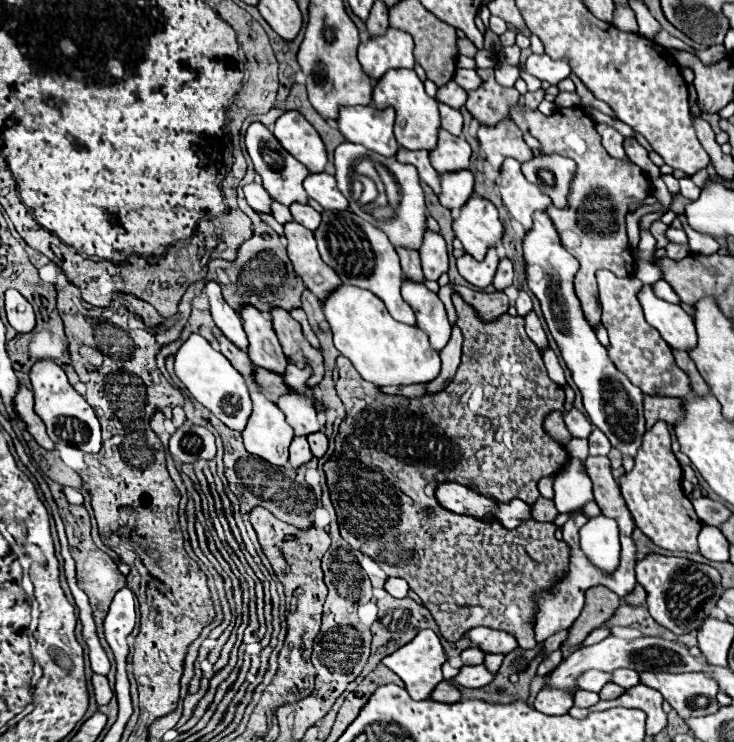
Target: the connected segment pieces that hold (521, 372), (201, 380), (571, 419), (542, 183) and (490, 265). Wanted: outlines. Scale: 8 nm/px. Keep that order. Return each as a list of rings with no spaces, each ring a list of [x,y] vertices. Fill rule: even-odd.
[[[458,294],[452,296],[452,302],[456,306],[456,314],[458,314],[458,328],[462,330],[462,336],[464,336],[464,346],[462,346],[462,362],[458,366],[458,372],[454,376],[454,380],[448,384],[446,390],[438,392],[438,394],[424,394],[422,398],[404,398],[404,396],[386,396],[382,394],[372,382],[366,382],[356,370],[354,366],[350,364],[348,358],[340,356],[336,360],[336,366],[340,370],[340,378],[336,382],[336,394],[338,398],[342,400],[344,408],[346,408],[346,418],[342,420],[340,424],[340,434],[336,436],[336,450],[334,450],[334,456],[330,458],[330,462],[324,464],[324,472],[326,472],[326,478],[328,478],[328,488],[330,488],[330,498],[332,498],[332,504],[336,508],[336,514],[338,514],[338,524],[340,524],[340,534],[342,538],[356,550],[360,550],[362,554],[370,556],[384,572],[386,576],[398,576],[398,578],[404,578],[410,586],[410,590],[414,590],[422,604],[430,610],[430,614],[434,616],[442,636],[448,640],[448,642],[458,642],[470,628],[476,628],[476,626],[488,626],[488,628],[496,628],[496,630],[504,630],[504,632],[510,632],[512,636],[518,638],[518,644],[520,648],[534,648],[536,646],[536,640],[534,640],[534,620],[536,620],[536,604],[534,604],[534,596],[544,590],[544,588],[550,588],[552,584],[556,584],[560,578],[566,576],[568,572],[568,558],[570,558],[570,548],[566,546],[564,540],[556,540],[556,526],[554,524],[546,524],[546,522],[536,522],[536,520],[526,520],[522,522],[518,528],[514,530],[506,530],[500,522],[482,522],[482,520],[476,520],[476,522],[460,522],[460,516],[458,514],[452,514],[448,510],[444,510],[436,498],[434,498],[434,486],[442,484],[442,482],[460,482],[464,486],[470,486],[470,488],[476,488],[480,494],[484,496],[490,496],[498,502],[510,502],[512,498],[520,498],[520,500],[526,500],[526,496],[540,496],[538,494],[538,480],[540,476],[554,476],[558,474],[566,462],[568,462],[568,452],[564,446],[560,446],[546,430],[544,430],[544,418],[558,410],[558,412],[566,412],[564,410],[564,390],[554,384],[550,378],[548,378],[548,372],[544,368],[544,362],[542,362],[542,356],[540,352],[536,350],[536,346],[532,344],[532,340],[526,336],[524,332],[524,318],[522,316],[510,316],[510,314],[504,314],[500,316],[496,322],[482,322],[478,318],[478,314],[474,312],[472,306],[468,306],[464,300],[460,300]],[[460,440],[466,440],[472,444],[474,448],[474,458],[468,462],[468,460],[462,460],[460,458]]]
[[[192,334],[174,356],[174,370],[176,370],[176,376],[188,388],[188,392],[202,406],[206,406],[220,422],[224,422],[230,430],[236,430],[236,432],[242,432],[246,428],[248,416],[252,412],[248,386],[242,374],[228,362],[228,358],[222,352],[214,350],[206,338],[202,338],[200,334]]]
[[[572,408],[572,410],[566,412],[564,422],[566,422],[566,426],[568,426],[568,430],[572,432],[574,438],[588,438],[590,432],[592,432],[590,420],[580,410],[576,410],[576,408]]]
[[[538,154],[522,164],[526,180],[536,184],[544,194],[548,194],[556,208],[566,206],[568,186],[574,178],[574,170],[576,164],[560,154]]]
[[[490,248],[486,258],[482,262],[474,260],[470,254],[464,254],[462,258],[456,260],[456,268],[460,272],[460,276],[470,282],[472,286],[484,290],[486,286],[492,284],[492,278],[496,274],[496,268],[498,268],[498,254],[496,254],[496,248]]]

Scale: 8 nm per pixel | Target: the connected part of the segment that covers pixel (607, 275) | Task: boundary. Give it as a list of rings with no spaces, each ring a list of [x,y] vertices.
[[[608,270],[596,272],[598,290],[600,290],[600,306],[602,306],[602,324],[610,336],[610,350],[608,356],[614,366],[624,372],[632,384],[636,384],[648,396],[674,396],[684,398],[692,392],[688,376],[676,368],[674,356],[670,346],[662,340],[656,328],[652,328],[642,314],[638,292],[642,282],[636,276],[618,278]]]

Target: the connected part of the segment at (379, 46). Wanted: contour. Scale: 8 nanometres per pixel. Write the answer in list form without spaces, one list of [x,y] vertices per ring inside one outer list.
[[[388,28],[384,36],[370,38],[368,44],[360,44],[358,48],[358,60],[362,64],[364,74],[368,74],[370,80],[382,78],[388,70],[394,68],[414,68],[414,56],[412,56],[412,36],[408,36],[402,30]]]

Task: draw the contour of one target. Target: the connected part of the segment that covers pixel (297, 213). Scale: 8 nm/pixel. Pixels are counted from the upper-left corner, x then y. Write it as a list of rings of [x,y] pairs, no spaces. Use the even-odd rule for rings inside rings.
[[[292,204],[290,206],[290,212],[292,212],[292,218],[296,222],[300,222],[304,228],[308,230],[316,230],[320,226],[320,214],[312,208],[312,206],[306,206],[306,204]]]

